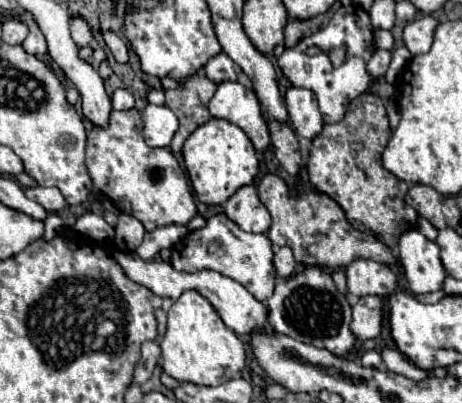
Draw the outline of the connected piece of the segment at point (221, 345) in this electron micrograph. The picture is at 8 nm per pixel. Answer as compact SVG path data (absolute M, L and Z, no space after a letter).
M196 291L182 293L180 299L170 307L168 327L160 347L164 359L162 369L180 383L216 387L232 379L234 373L240 373L246 363L244 343L236 337L232 329L224 325L210 301Z

